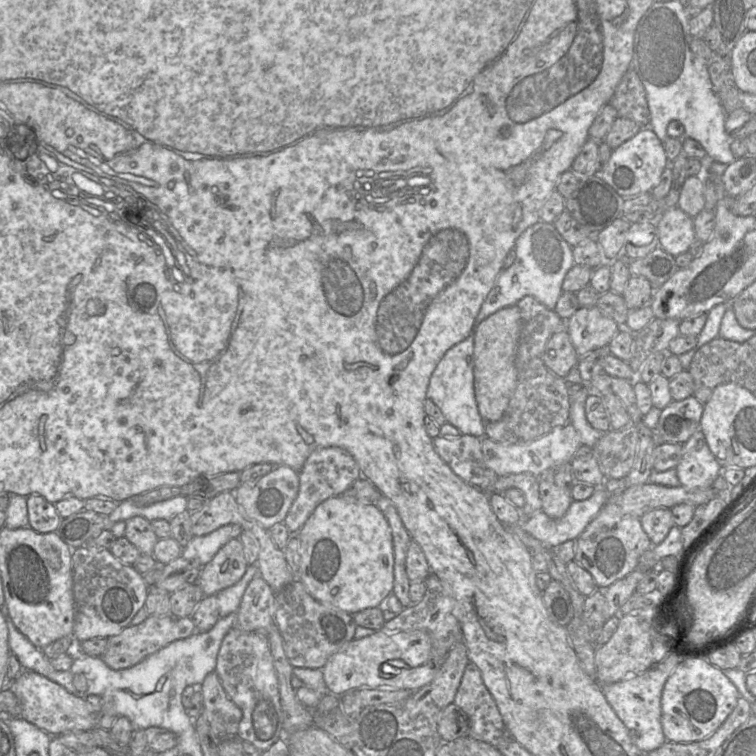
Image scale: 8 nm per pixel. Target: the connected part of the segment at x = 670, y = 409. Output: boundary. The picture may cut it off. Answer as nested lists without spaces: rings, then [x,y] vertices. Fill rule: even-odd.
[[[694,395],[681,401],[672,401],[659,417],[655,429],[657,444],[685,444],[700,429],[703,411],[704,404]]]

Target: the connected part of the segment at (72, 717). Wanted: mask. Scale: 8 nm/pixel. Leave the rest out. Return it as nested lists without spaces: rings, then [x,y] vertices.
[[[23,670],[9,683],[9,689],[17,696],[21,705],[21,718],[44,730],[51,736],[71,731],[90,731],[97,726],[96,714],[87,701],[74,696],[63,686],[33,671]]]

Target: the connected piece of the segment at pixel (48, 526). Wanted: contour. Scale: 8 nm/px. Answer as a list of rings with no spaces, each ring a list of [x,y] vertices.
[[[38,494],[27,497],[27,512],[29,526],[40,533],[55,532],[62,520],[55,505]]]

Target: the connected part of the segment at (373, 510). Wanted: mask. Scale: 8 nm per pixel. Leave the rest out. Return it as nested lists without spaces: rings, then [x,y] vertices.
[[[334,496],[320,503],[298,532],[300,567],[296,575],[319,602],[351,615],[379,607],[393,592],[394,550],[391,527],[373,503]]]

